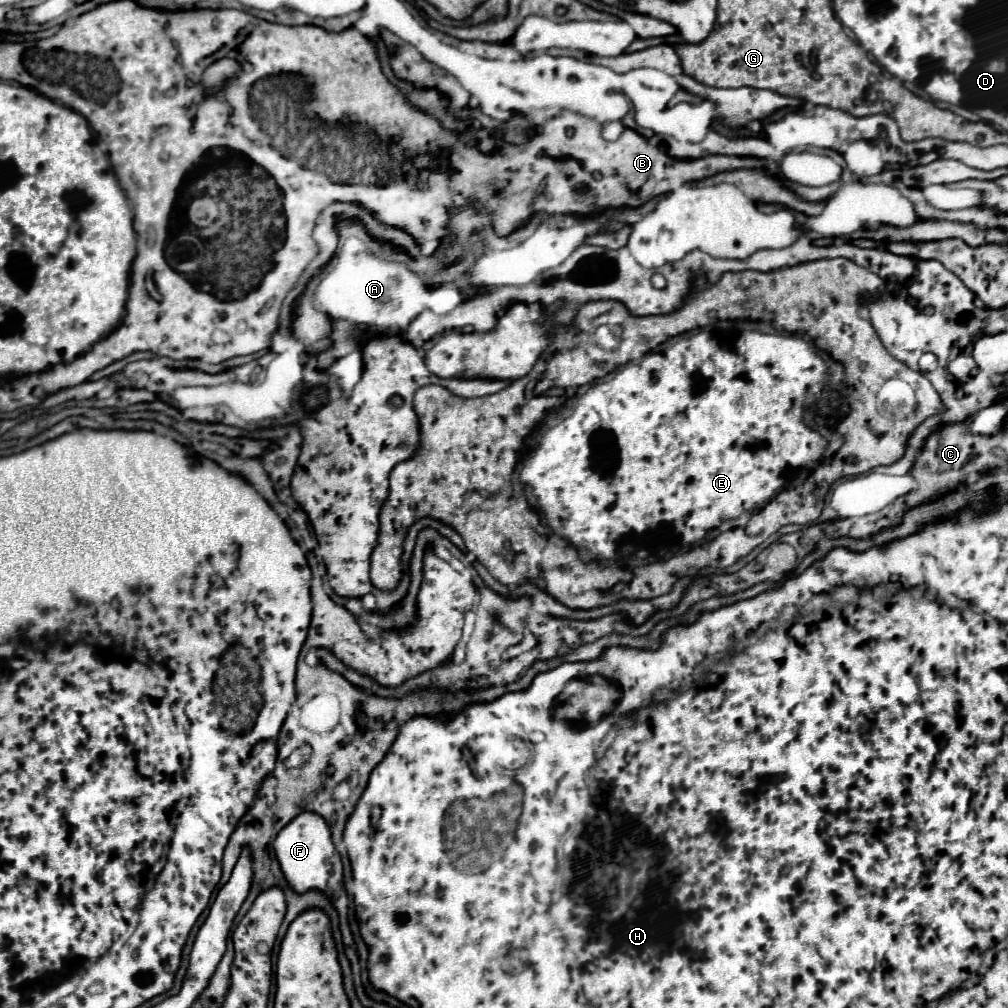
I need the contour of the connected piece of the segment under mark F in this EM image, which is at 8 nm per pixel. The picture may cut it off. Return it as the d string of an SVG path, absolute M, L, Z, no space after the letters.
M302 813L282 833L278 833L274 841L276 857L282 867L282 873L286 877L288 887L294 893L306 893L306 891L330 891L330 881L340 881L342 883L342 861L340 855L330 839L330 829L322 817L316 813Z

